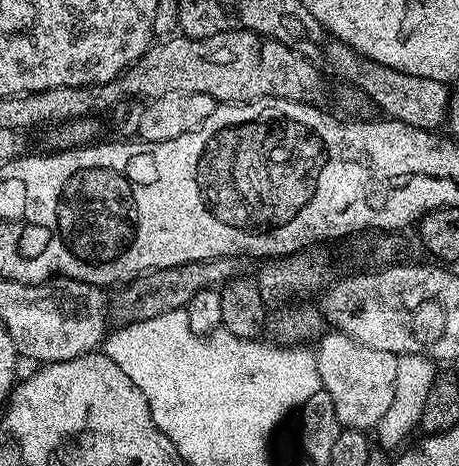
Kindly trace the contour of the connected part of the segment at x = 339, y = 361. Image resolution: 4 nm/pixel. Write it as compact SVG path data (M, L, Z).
M329 332L316 345L322 389L332 396L339 424L347 430L370 432L393 400L399 355L368 348L347 334Z

